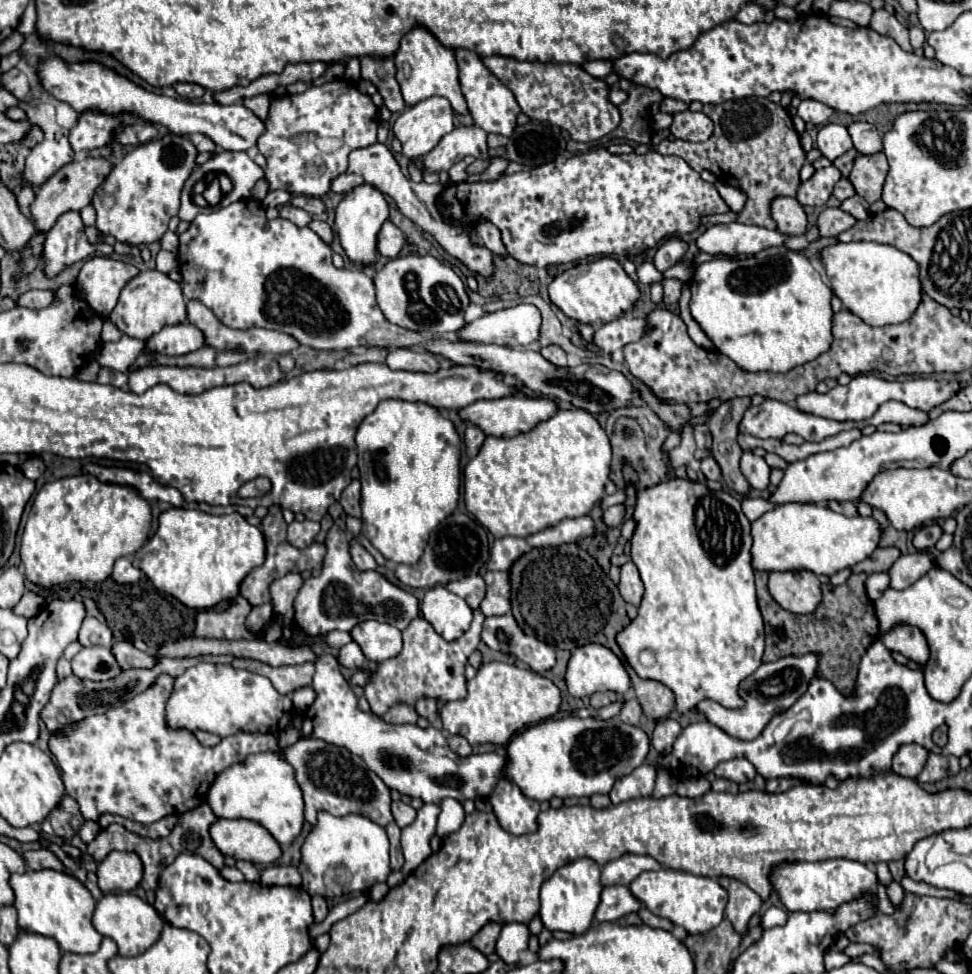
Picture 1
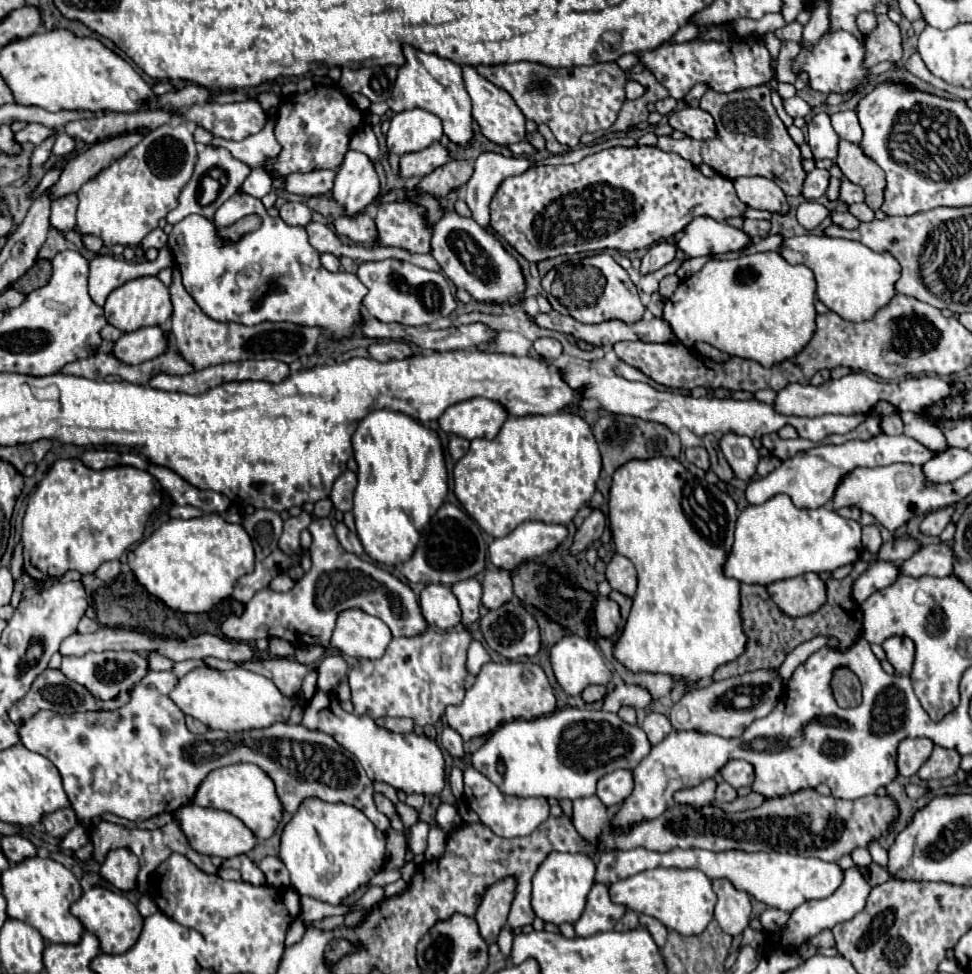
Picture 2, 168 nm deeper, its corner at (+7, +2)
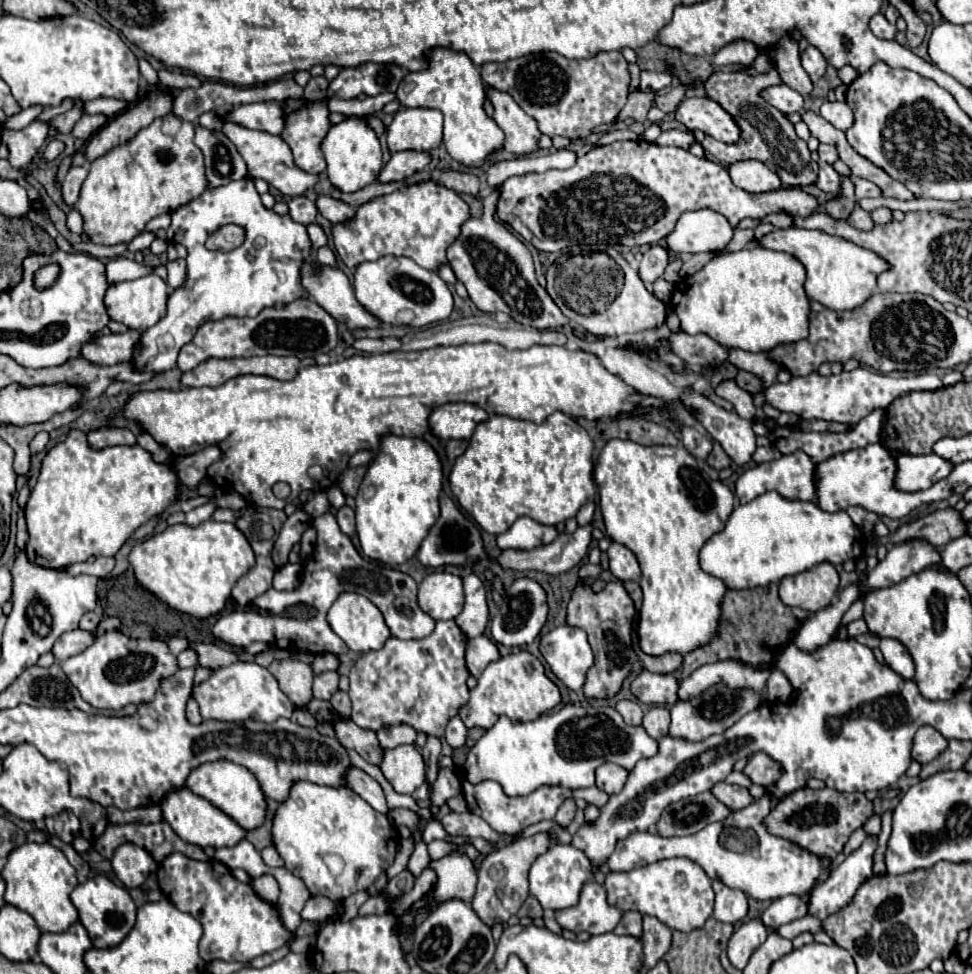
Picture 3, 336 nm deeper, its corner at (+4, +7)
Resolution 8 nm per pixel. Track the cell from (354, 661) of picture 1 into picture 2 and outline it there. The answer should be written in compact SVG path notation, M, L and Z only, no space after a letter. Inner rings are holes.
M327 655L319 667L319 679L317 679L317 689L323 693L331 693L337 683L347 675L347 663L339 655Z

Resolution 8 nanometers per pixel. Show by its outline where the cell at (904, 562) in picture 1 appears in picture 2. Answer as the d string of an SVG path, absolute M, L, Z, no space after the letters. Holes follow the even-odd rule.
M931 543L921 547L911 559L907 559L903 565L899 565L903 575L921 577L947 577L953 573L953 549L947 543Z

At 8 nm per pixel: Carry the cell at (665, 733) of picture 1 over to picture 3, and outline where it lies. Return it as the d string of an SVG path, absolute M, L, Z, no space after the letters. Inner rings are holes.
M652 706L652 708L644 714L642 726L644 726L644 730L646 730L654 740L660 740L662 736L666 736L666 734L668 734L668 728L670 728L670 712L668 712L668 708Z

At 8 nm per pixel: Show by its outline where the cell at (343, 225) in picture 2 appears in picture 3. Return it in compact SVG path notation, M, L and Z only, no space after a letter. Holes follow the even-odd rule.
M318 196L316 200L316 206L320 210L320 214L330 220L332 224L338 224L338 222L346 222L350 218L354 218L356 214L356 208L350 206L350 204L344 204L340 200L334 200L330 196Z

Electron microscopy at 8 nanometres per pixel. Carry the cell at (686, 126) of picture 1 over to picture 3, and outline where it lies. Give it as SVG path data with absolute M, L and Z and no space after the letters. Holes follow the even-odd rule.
M686 98L676 110L676 120L690 130L700 130L722 142L738 142L740 128L732 116L710 98Z

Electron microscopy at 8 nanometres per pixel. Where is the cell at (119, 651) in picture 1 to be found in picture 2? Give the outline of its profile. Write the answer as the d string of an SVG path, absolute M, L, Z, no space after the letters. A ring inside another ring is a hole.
M151 653L147 657L147 661L149 661L149 669L153 669L153 671L171 671L175 665L169 657L159 655L159 653Z

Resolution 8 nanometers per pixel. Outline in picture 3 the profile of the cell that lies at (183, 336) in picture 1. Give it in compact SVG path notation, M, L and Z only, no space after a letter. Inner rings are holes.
M128 330L124 334L98 336L82 346L82 356L94 364L120 364L130 362L142 340L140 330Z

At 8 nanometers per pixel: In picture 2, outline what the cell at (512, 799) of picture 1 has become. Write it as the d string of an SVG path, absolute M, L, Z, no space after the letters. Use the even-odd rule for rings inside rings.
M467 767L465 773L465 801L479 815L481 823L487 825L499 837L521 837L535 831L549 817L549 803L545 797L509 797L499 791L485 775L477 773L473 767Z

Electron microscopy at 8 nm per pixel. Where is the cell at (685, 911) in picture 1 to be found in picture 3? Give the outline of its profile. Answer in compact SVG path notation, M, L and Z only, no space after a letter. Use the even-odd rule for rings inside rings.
M668 858L630 872L608 872L606 874L608 904L626 910L638 910L640 914L656 916L672 930L690 932L704 926L714 910L714 890L708 874L688 858Z

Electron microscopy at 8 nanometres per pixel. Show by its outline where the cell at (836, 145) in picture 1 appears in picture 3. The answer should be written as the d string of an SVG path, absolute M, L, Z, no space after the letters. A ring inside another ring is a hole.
M820 144L818 154L820 154L820 160L824 160L828 164L834 164L838 160L838 154L836 154L834 146L830 146L830 144Z

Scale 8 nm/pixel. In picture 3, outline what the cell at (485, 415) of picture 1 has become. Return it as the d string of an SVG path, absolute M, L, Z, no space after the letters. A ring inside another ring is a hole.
M450 402L444 406L438 406L430 414L430 430L438 438L454 438L454 440L470 440L476 426L486 422L488 412L480 406L468 404L468 402Z

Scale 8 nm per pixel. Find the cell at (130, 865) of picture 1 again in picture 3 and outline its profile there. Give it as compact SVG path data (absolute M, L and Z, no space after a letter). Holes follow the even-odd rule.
M134 844L118 846L112 858L112 870L126 888L138 888L154 870L154 866L156 864L150 854Z

